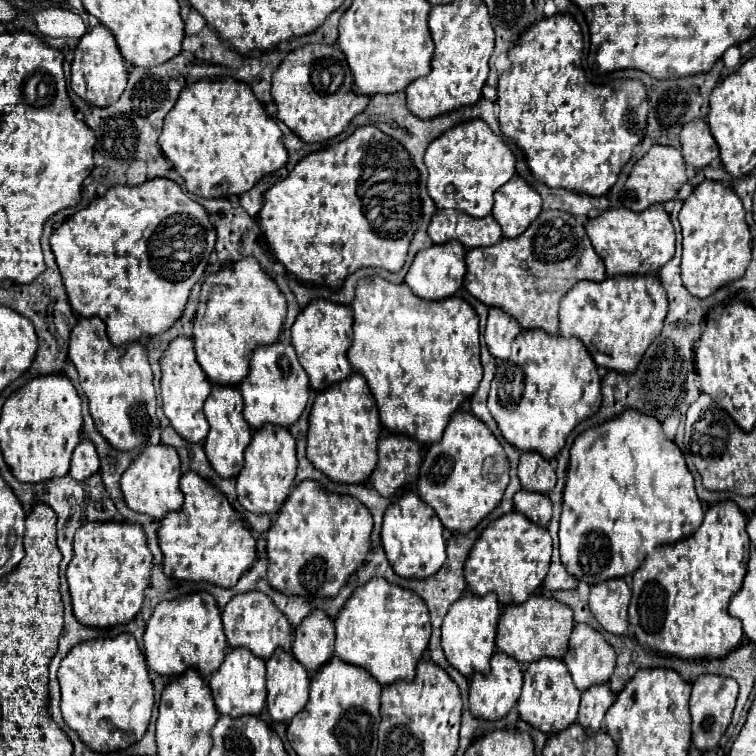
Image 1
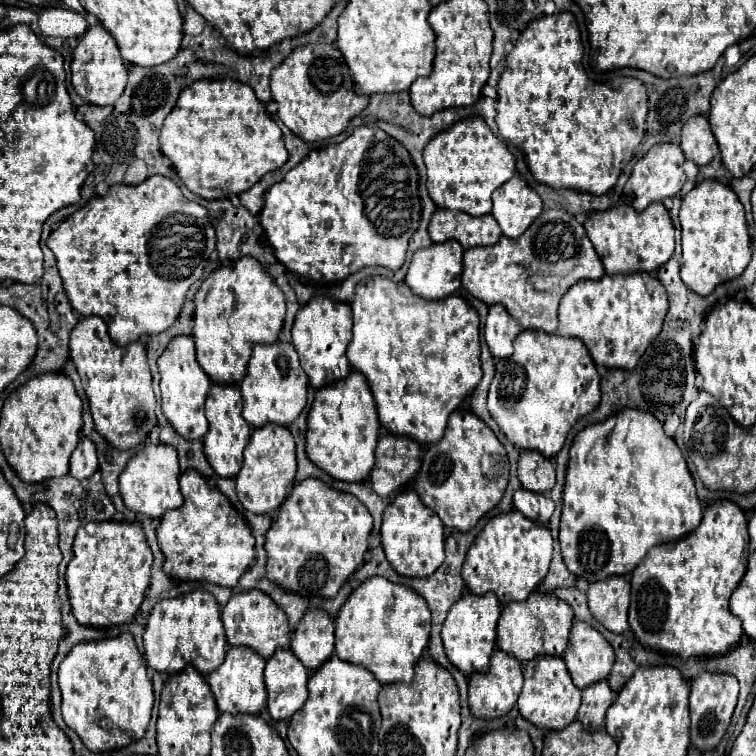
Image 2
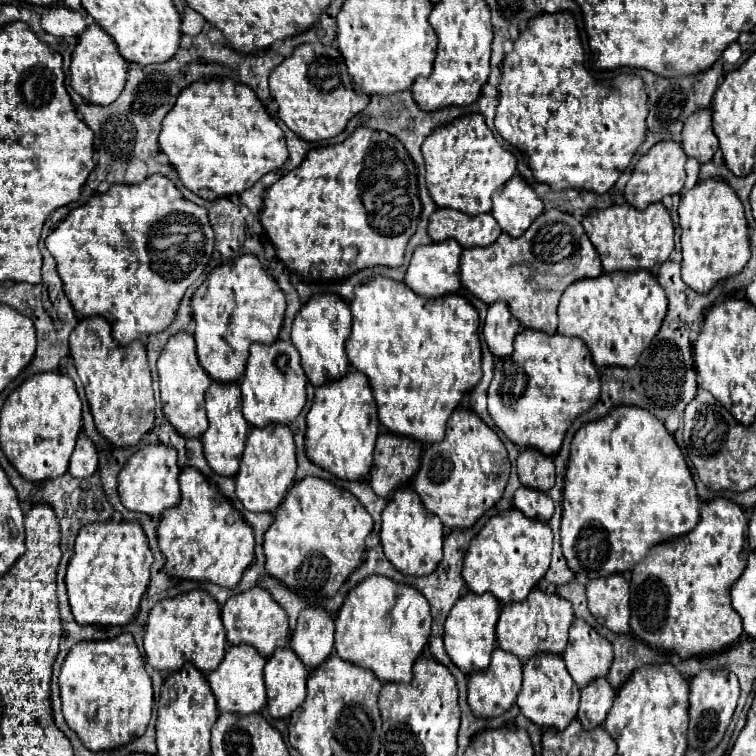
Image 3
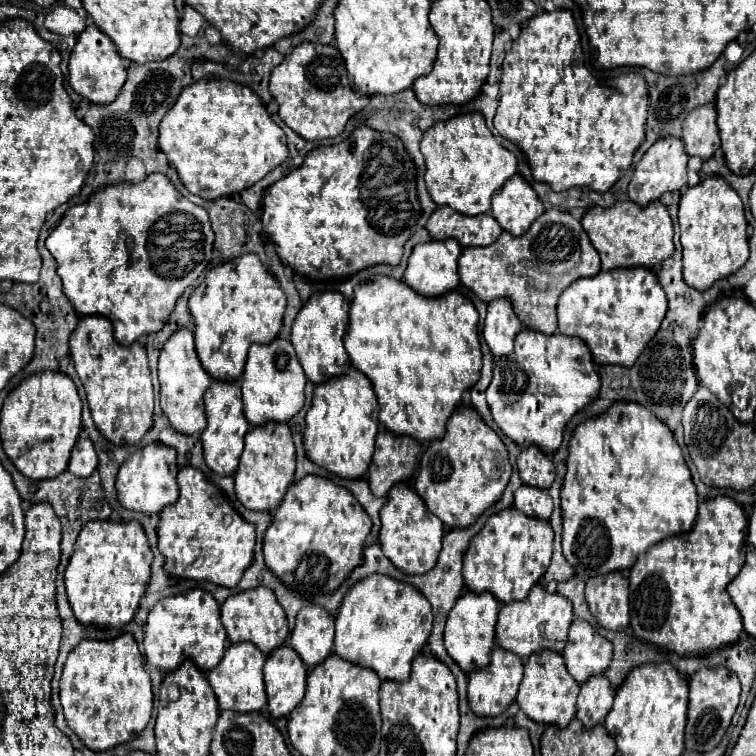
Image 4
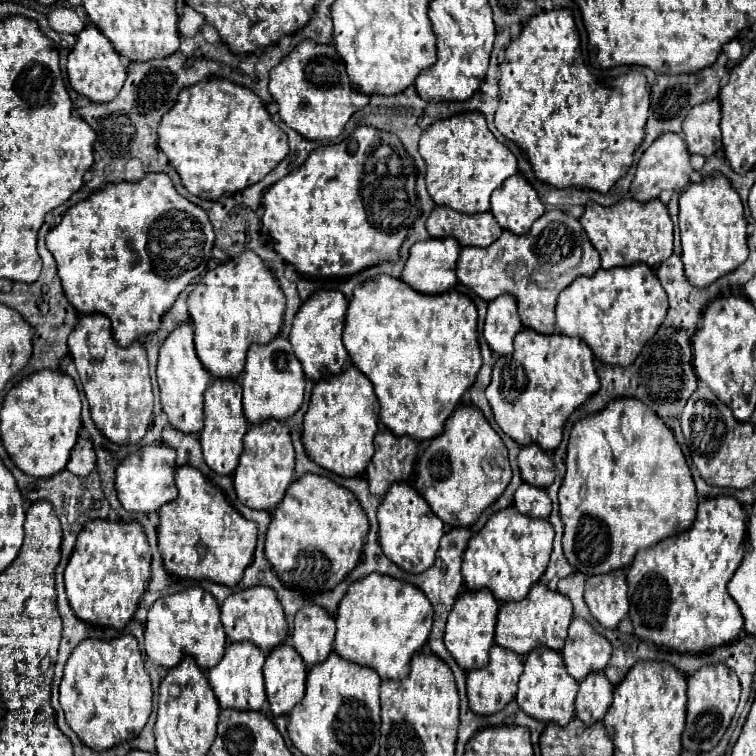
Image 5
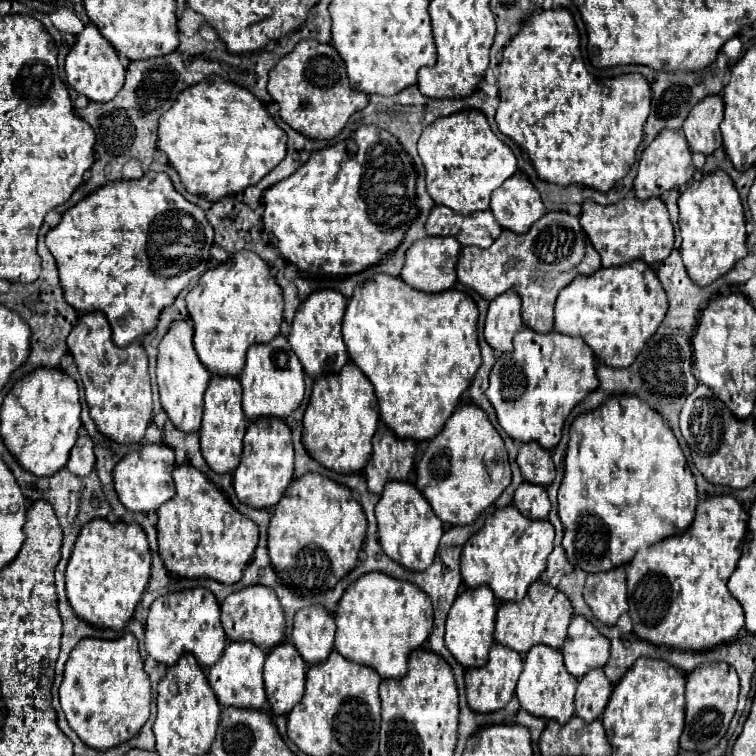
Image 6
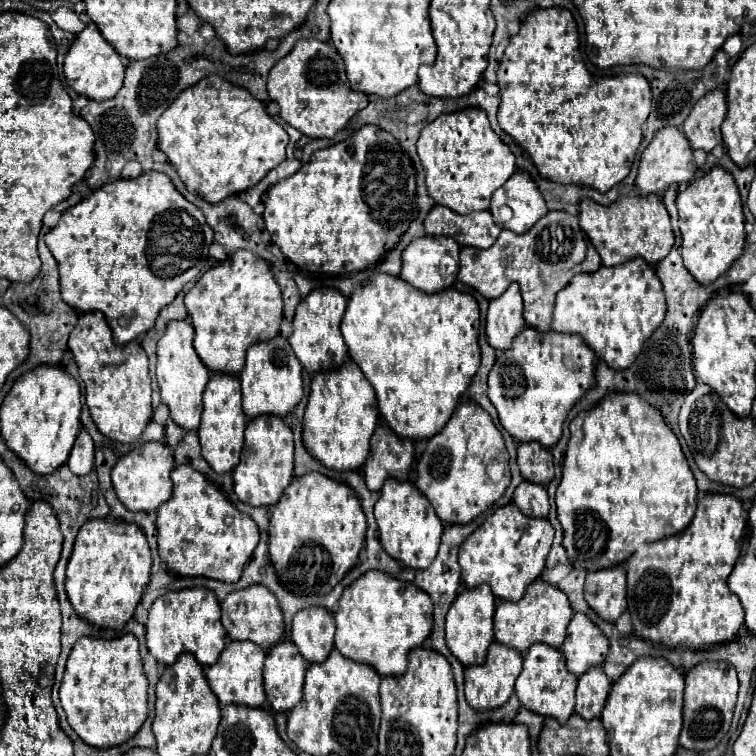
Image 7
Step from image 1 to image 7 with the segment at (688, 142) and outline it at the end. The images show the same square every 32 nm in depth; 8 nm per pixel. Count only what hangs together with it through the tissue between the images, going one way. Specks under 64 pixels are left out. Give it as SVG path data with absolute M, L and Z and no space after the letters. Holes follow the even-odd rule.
M718 88L716 92L708 92L704 100L692 108L688 118L684 120L684 134L694 150L712 152L712 148L722 144L720 124L726 114L726 96L724 90Z

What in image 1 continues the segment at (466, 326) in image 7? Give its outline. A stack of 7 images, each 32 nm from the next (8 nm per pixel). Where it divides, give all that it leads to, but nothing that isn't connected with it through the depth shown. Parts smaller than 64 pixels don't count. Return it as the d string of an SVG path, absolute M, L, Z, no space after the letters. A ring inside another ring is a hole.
M380 276L362 280L356 286L356 298L352 302L354 312L354 340L348 350L352 368L362 374L376 398L382 426L394 434L412 436L420 444L440 442L440 436L456 412L456 408L476 392L482 380L480 364L480 332L478 316L474 308L452 296L440 302L422 300L406 284L392 284Z

